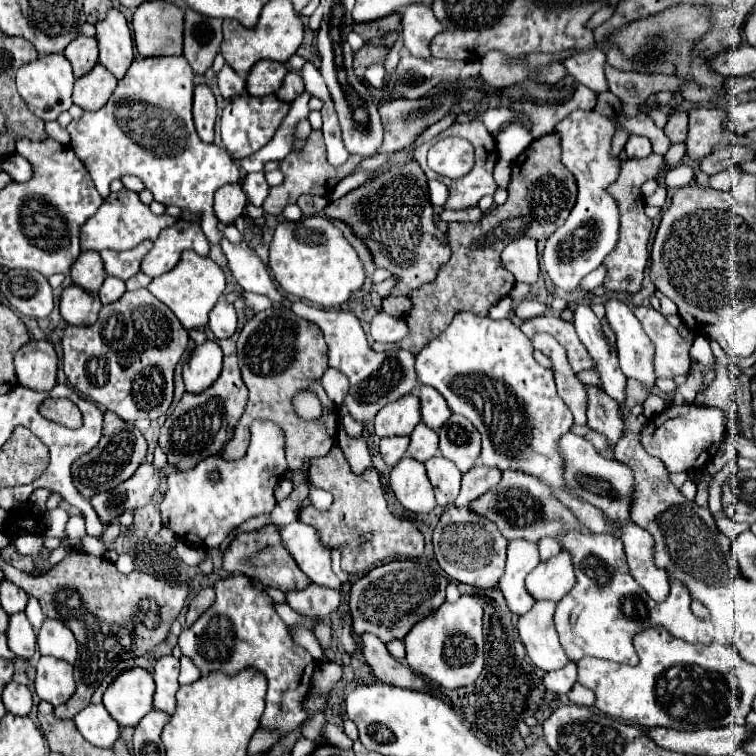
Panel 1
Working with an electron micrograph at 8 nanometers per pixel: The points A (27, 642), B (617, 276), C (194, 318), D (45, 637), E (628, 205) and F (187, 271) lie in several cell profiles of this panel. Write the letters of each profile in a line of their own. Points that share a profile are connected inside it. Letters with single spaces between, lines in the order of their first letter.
A
B E
C F
D

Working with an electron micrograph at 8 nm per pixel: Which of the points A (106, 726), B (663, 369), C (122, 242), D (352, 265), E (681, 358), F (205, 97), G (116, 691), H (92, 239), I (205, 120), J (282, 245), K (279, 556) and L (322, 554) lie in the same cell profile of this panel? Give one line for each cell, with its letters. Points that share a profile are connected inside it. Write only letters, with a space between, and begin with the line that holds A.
A
B E
C H
D J
F I
G
K
L

